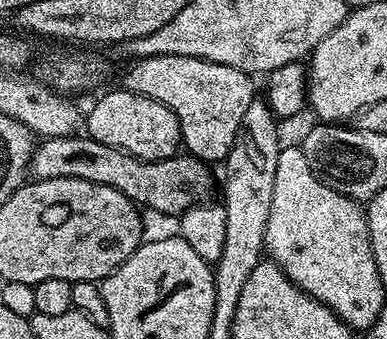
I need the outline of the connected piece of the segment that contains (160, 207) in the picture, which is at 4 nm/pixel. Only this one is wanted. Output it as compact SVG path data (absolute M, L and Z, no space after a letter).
M84 133L53 139L41 138L35 144L30 164L33 180L74 177L82 181L94 181L98 185L110 185L110 189L118 189L118 193L141 208L149 207L160 215L173 217L179 217L197 203L213 198L212 175L208 171L211 171L209 164L187 153L177 153L170 159L151 163L145 159L136 159L110 145L102 145L102 141L94 141Z

